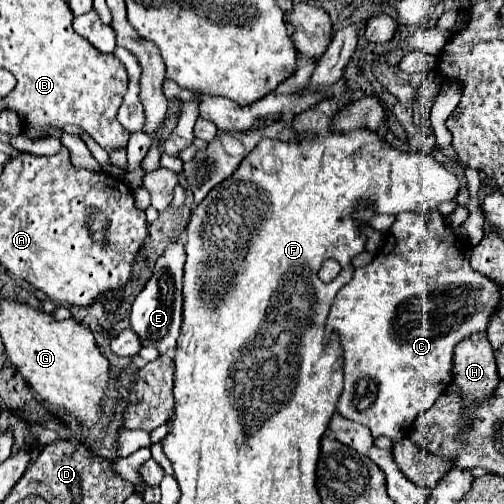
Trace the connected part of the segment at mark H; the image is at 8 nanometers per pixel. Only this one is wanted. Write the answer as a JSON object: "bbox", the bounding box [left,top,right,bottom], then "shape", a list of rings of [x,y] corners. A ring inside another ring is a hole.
{"bbox":[453,335,499,405],"shape":[[[471,335],[455,347],[453,383],[461,389],[467,405],[475,399],[493,395],[499,383],[499,373],[493,349],[485,335]]]}

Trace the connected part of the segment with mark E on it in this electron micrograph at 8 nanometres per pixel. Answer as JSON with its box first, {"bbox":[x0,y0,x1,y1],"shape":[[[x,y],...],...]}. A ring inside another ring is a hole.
{"bbox":[131,239,185,353],"shape":[[[183,239],[167,247],[163,257],[155,263],[153,277],[145,289],[137,295],[131,307],[131,329],[141,337],[143,345],[155,347],[159,353],[171,353],[177,347],[177,335],[181,329],[181,289],[183,289],[183,263],[185,249]]]}

